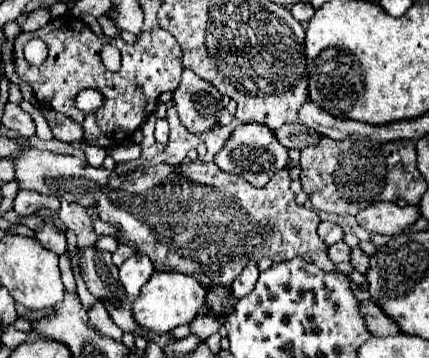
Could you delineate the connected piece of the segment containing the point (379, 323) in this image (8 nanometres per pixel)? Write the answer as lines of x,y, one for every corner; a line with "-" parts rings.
352,271
348,275
354,283
360,283
356,287
356,297
360,299
360,311
366,317
368,329
376,335
376,337
390,337
390,335
402,335
402,331
398,331
398,325
394,323
394,319
388,319
388,315
378,307
378,303
374,303
374,299
370,297
370,293
364,289
366,287
366,275

